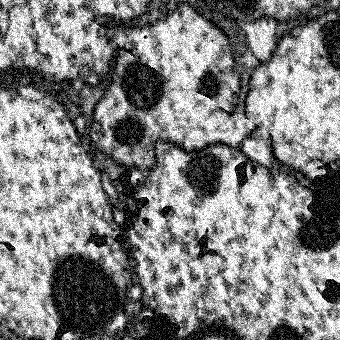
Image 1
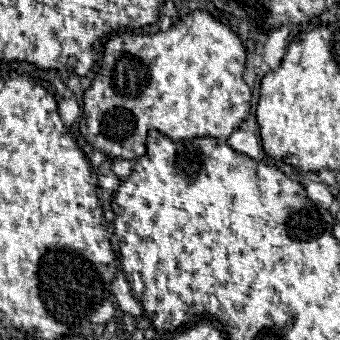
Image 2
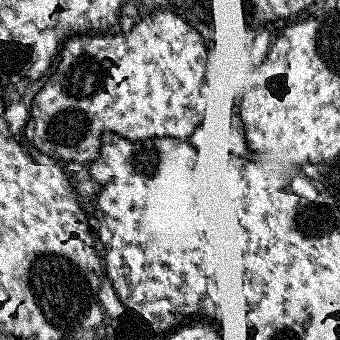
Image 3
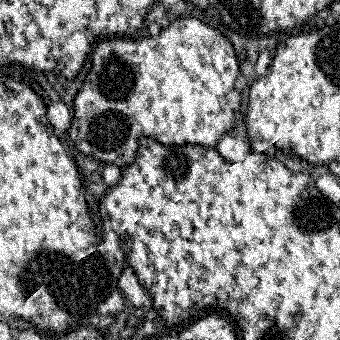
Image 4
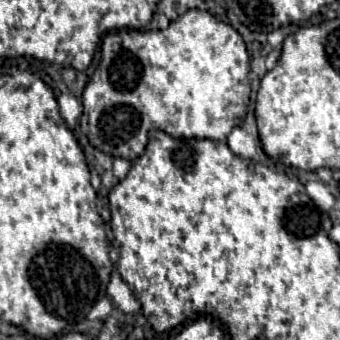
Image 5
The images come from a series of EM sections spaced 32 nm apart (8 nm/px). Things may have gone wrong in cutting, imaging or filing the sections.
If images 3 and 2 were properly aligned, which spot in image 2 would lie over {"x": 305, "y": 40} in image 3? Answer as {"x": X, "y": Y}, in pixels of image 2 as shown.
{"x": 317, "y": 46}

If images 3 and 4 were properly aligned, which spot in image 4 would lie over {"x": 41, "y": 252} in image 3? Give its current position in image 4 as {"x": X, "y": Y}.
{"x": 42, "y": 251}

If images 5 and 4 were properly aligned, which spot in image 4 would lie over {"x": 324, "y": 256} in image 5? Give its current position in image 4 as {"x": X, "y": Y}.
{"x": 334, "y": 249}

